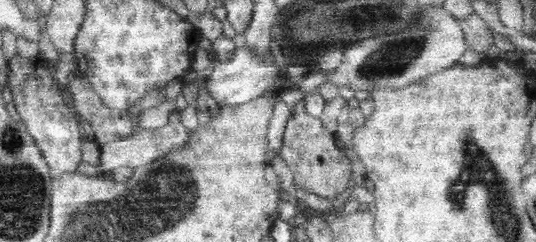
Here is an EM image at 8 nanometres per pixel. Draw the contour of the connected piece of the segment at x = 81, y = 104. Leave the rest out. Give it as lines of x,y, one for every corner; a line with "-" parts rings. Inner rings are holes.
79,76
70,81
69,90
73,97
74,111
78,116
85,116
85,119
91,122
94,138
97,138
100,144
125,139
130,135
132,126
128,110
106,109
84,77

